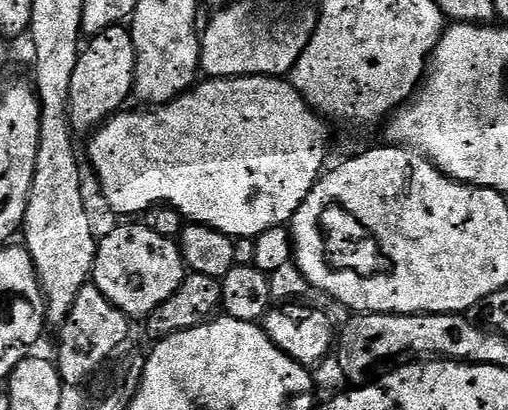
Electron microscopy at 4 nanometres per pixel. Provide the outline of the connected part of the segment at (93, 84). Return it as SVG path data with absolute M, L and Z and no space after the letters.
M123 24L103 29L89 41L92 42L89 45L87 42L81 52L70 79L68 110L72 116L72 128L77 134L87 134L121 112L125 108L124 100L133 96L136 83L136 52L131 32Z

